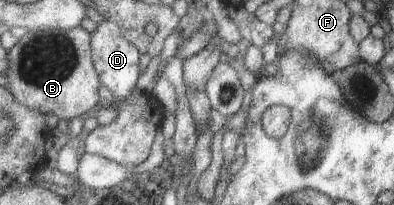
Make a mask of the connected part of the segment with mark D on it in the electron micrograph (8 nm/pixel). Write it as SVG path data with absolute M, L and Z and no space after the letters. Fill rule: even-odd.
M102 19L91 32L91 61L99 75L99 81L110 90L116 99L125 99L133 92L137 78L141 73L138 69L138 54L142 50L134 42L124 39L120 33L120 25L110 19Z

